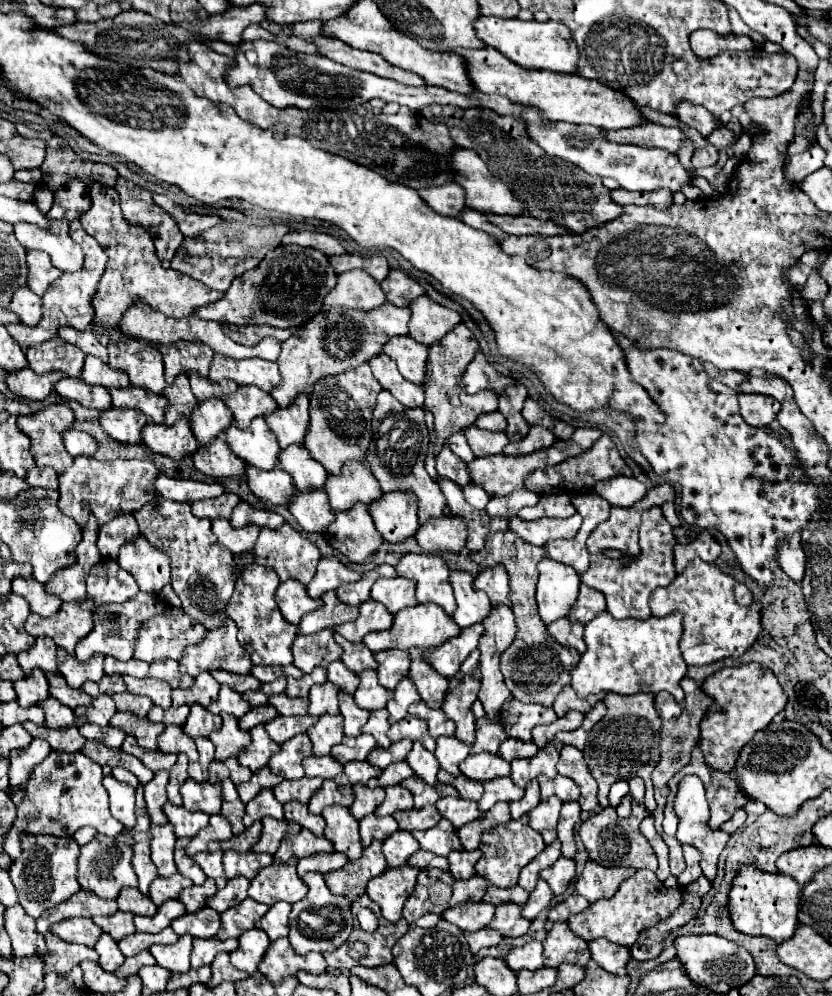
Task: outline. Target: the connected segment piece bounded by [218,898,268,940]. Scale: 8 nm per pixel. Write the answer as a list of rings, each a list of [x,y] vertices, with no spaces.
[[[252,898],[242,900],[236,908],[230,908],[228,912],[220,914],[222,918],[222,928],[218,932],[220,940],[228,940],[228,938],[240,938],[246,930],[252,930],[256,926],[256,922],[268,912],[266,904],[260,904]]]

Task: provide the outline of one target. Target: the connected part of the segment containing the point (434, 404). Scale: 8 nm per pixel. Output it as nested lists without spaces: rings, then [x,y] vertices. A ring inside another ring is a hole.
[[[456,324],[456,328],[452,328],[452,332],[448,332],[448,336],[444,336],[444,340],[438,340],[436,344],[430,346],[428,368],[426,368],[422,388],[426,392],[424,408],[434,414],[434,424],[436,424],[436,432],[438,432],[438,444],[434,448],[436,454],[440,452],[442,442],[450,434],[460,432],[460,428],[464,428],[464,426],[474,424],[480,414],[488,414],[488,412],[498,410],[496,408],[496,404],[498,404],[496,392],[478,392],[478,394],[470,396],[458,384],[460,374],[464,374],[464,368],[470,364],[470,360],[474,358],[476,352],[478,352],[478,342],[464,324]]]

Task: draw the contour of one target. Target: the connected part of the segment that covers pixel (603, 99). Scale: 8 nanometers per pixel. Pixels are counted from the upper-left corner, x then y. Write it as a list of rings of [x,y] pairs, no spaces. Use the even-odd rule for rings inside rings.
[[[494,48],[484,50],[456,50],[456,54],[464,56],[468,62],[468,72],[474,88],[484,94],[502,94],[508,96],[512,102],[524,106],[536,106],[542,110],[546,120],[562,120],[572,124],[592,124],[606,130],[620,130],[632,128],[636,124],[648,124],[644,114],[640,112],[638,104],[624,96],[620,90],[602,84],[600,80],[590,80],[578,74],[560,74],[550,70],[528,70],[512,64],[504,54],[496,52]]]

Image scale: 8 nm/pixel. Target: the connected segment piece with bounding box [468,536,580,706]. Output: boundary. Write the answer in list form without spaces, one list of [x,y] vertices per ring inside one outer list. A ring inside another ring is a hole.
[[[522,538],[504,540],[502,546],[486,548],[486,552],[468,552],[468,558],[478,564],[480,568],[494,568],[504,566],[510,576],[510,600],[512,600],[512,612],[516,616],[518,632],[512,642],[512,646],[502,654],[500,658],[500,670],[504,674],[506,686],[512,692],[512,696],[520,702],[534,702],[542,706],[552,706],[556,694],[570,684],[570,670],[578,662],[580,654],[572,648],[566,648],[558,644],[548,632],[546,624],[538,616],[536,606],[536,576],[538,576],[538,562],[546,558],[546,552],[542,546],[532,546],[524,542]]]

